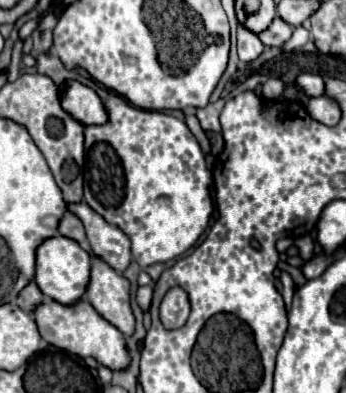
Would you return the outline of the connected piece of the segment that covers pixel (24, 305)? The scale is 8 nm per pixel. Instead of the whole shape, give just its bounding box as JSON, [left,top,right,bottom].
[17,280,45,314]

